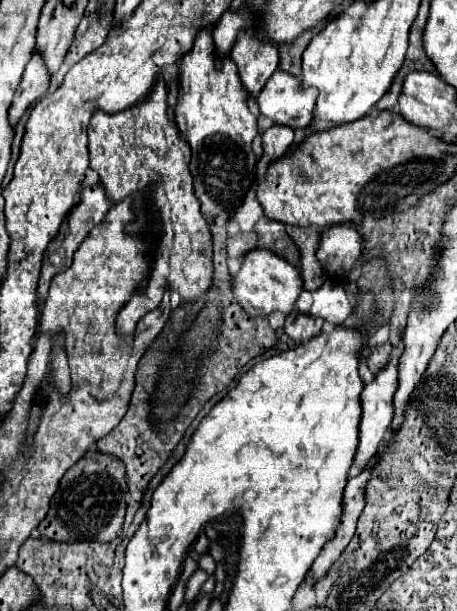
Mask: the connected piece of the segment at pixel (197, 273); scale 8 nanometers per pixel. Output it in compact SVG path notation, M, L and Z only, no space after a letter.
M160 75L150 91L148 97L138 101L134 107L128 107L126 111L116 111L116 113L106 113L102 109L94 109L94 115L90 119L88 127L88 149L90 149L90 167L100 175L100 183L104 185L108 197L118 203L130 193L140 193L140 199L134 203L136 211L136 223L128 227L128 231L136 231L144 227L150 221L150 211L146 211L148 205L148 195L146 189L152 189L152 199L154 205L160 209L162 225L164 225L164 235L156 243L158 247L152 251L154 255L154 271L150 275L150 281L146 285L144 295L134 295L130 303L120 311L118 315L118 333L130 335L138 323L138 319L150 311L156 309L162 301L164 287L170 287L172 291L179 293L184 301L193 300L196 295L204 295L210 289L212 283L212 235L210 235L210 225L206 223L204 215L200 213L198 199L194 199L194 189L192 189L192 179L188 171L190 163L190 147L182 143L182 137L178 135L178 127L174 127L174 119L170 119L170 105L168 105L168 85L164 77Z

